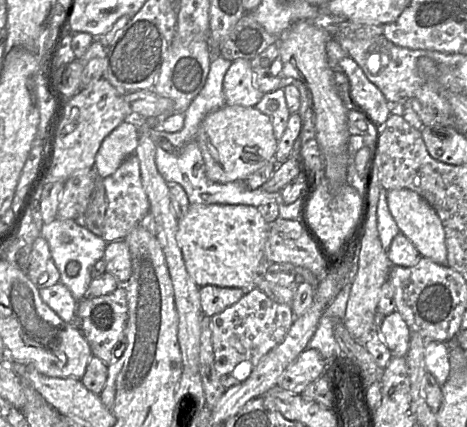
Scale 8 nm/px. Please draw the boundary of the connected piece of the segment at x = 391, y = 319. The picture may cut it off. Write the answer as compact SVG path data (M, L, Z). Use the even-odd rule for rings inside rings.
M395 310L382 319L379 333L392 357L405 357L407 355L411 330L399 312Z

